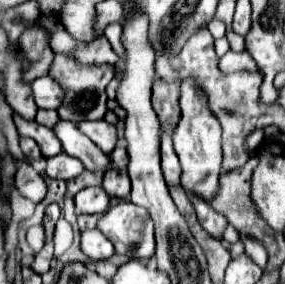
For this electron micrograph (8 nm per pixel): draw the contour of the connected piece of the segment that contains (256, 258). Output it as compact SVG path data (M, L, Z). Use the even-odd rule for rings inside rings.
M241 236L241 240L245 242L245 252L247 252L247 255L259 268L265 268L265 264L267 264L267 252L265 252L265 248L257 240L251 240L247 236Z

